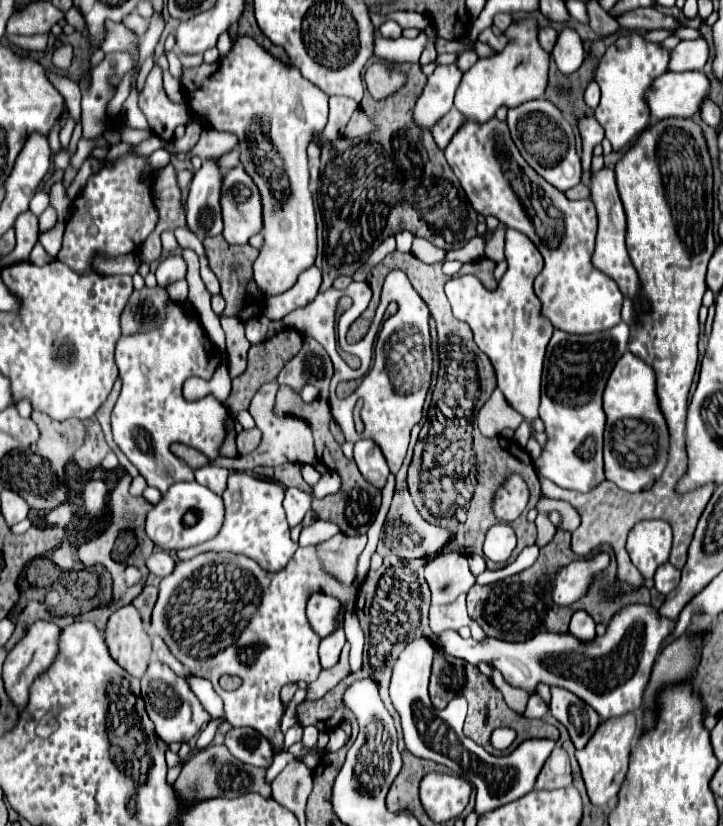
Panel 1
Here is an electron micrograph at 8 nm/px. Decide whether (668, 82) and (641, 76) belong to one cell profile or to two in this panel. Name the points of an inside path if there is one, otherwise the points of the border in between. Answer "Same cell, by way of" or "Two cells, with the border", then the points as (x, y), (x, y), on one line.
Two cells, with the border (650, 124), (650, 113), (648, 112), (647, 102), (644, 100), (645, 91), (647, 91), (648, 86), (651, 86), (651, 83), (659, 75), (669, 71)

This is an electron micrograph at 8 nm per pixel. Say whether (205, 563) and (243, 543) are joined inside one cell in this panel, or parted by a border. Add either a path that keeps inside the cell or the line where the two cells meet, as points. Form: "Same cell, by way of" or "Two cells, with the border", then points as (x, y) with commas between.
Two cells, with the border (181, 561), (192, 559), (206, 552), (231, 552), (246, 555), (267, 571), (277, 572), (284, 569), (289, 559), (300, 547)

